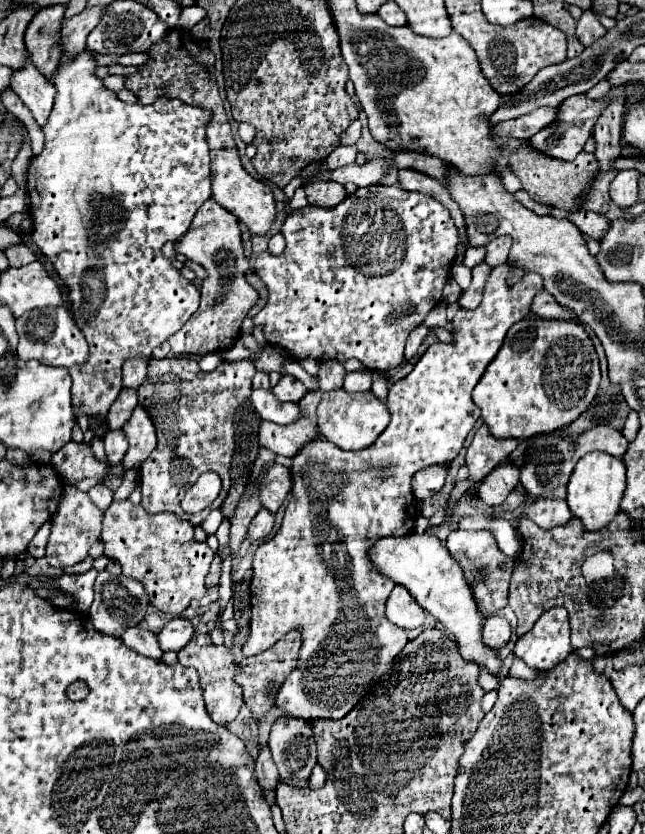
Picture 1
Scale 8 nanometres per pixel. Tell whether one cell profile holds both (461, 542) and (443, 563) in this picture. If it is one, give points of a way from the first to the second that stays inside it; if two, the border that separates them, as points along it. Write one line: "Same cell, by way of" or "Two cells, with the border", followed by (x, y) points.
Two cells, with the border (445, 544), (450, 555), (462, 568), (466, 583), (469, 584), (470, 589), (473, 591), (474, 601), (477, 603), (481, 616)

